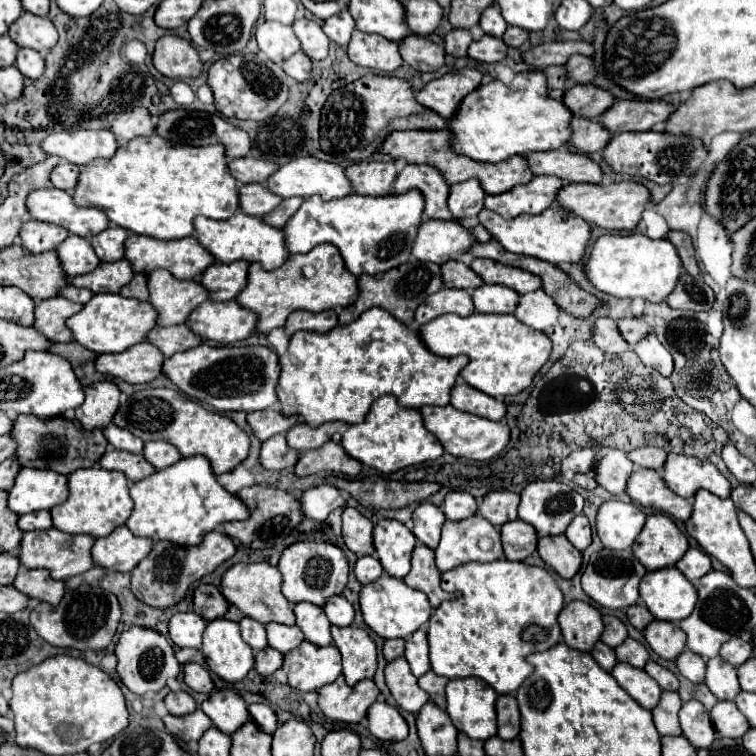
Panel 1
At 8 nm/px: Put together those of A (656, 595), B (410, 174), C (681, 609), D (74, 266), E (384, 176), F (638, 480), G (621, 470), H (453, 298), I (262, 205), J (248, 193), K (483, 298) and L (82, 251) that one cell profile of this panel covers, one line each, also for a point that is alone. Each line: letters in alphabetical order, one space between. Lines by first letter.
A C
B
D L
E
F
G
H
I J
K

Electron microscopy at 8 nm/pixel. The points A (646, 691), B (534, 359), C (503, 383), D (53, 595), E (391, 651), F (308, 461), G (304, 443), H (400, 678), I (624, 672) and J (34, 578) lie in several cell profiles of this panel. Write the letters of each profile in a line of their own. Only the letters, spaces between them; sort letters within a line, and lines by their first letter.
A I
B C
D J
E
F
G
H

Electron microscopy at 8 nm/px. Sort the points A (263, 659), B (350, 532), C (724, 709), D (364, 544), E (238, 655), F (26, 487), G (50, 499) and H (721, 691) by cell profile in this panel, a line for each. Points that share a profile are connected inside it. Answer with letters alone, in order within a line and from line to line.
A
B D
C
E
F G
H

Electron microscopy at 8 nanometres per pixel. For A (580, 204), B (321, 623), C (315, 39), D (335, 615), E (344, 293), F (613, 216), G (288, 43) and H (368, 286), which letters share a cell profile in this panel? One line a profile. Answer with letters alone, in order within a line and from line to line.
A F
B
C
D
E
G
H

